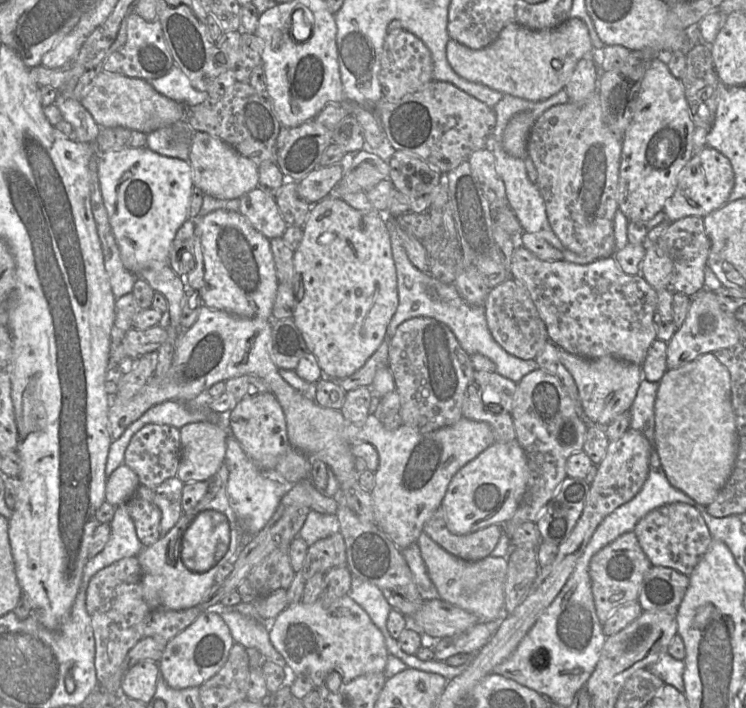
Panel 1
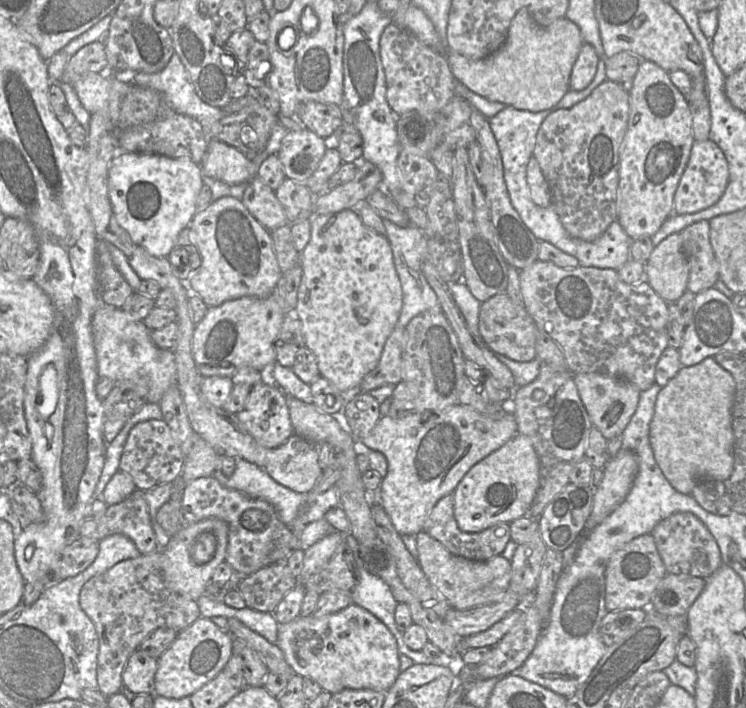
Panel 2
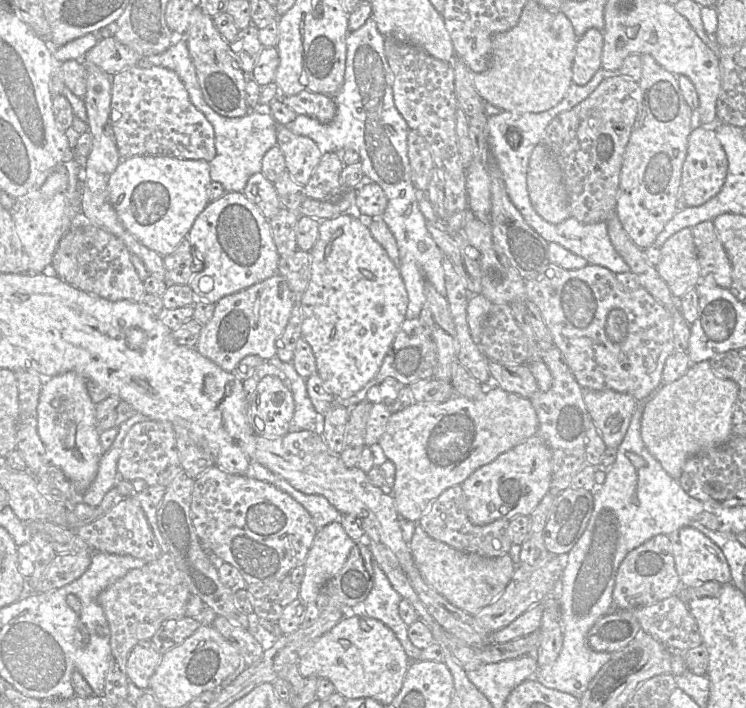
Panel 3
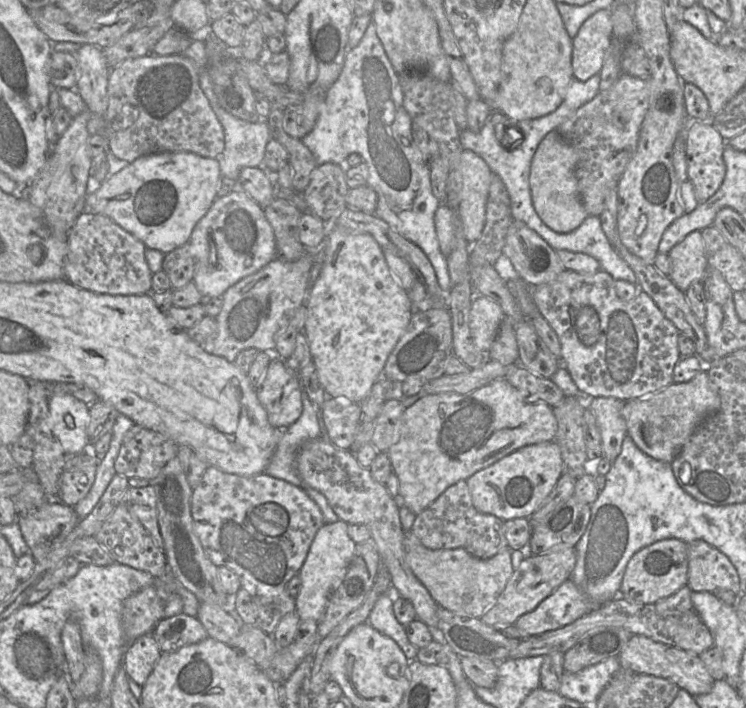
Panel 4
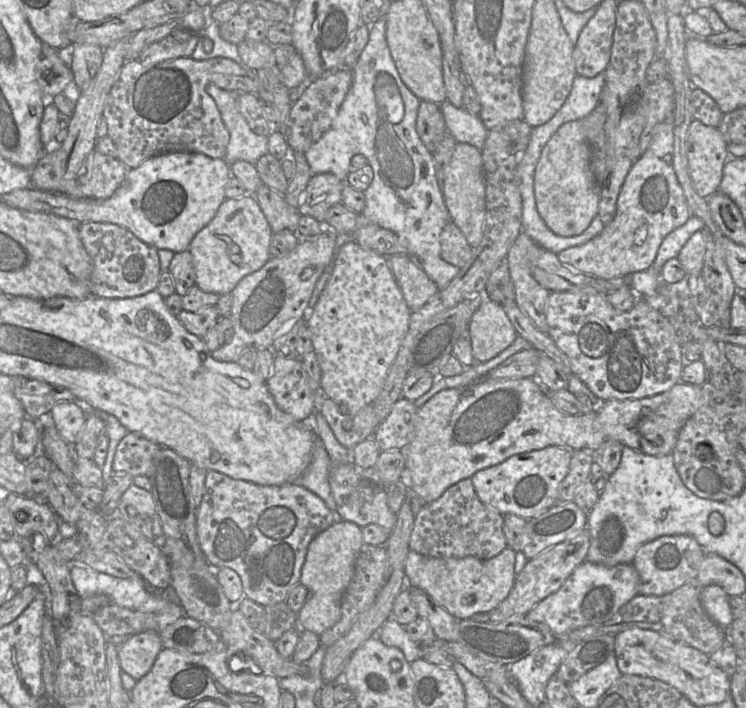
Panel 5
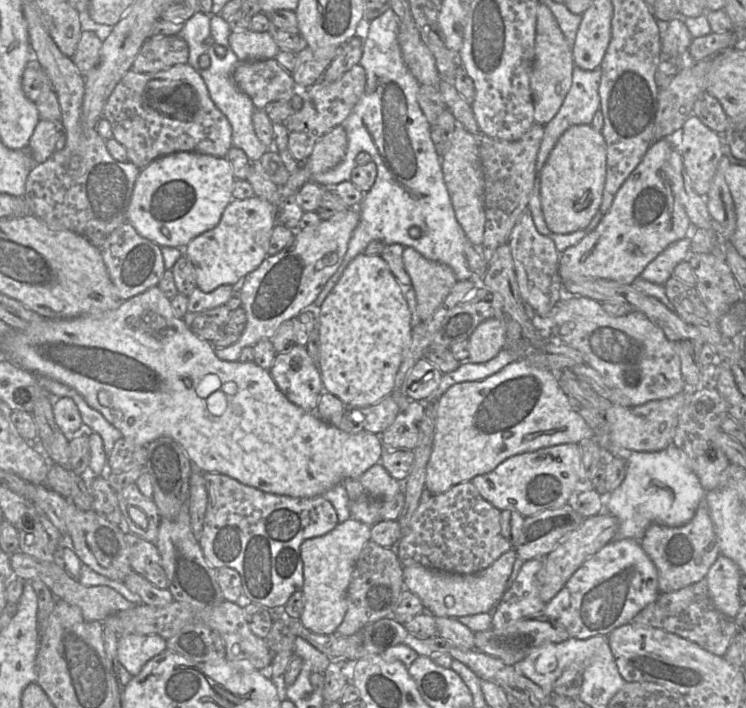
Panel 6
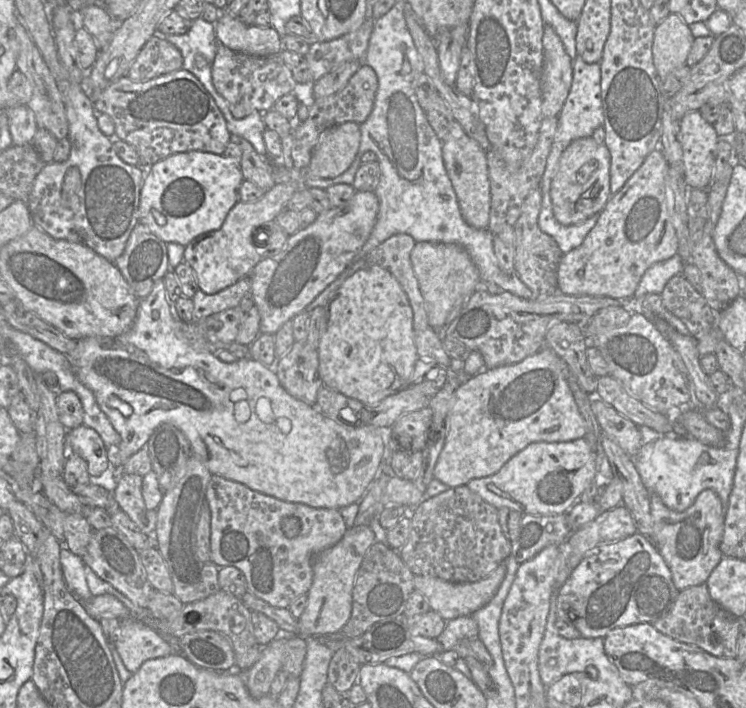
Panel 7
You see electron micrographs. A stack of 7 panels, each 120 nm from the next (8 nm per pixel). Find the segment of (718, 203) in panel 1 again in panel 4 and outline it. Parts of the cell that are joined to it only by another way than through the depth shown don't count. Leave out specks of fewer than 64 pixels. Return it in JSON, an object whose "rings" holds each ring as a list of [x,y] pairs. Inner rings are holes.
{"rings":[[[686,120],[687,173],[699,203],[713,196],[724,180],[725,142],[711,122]]]}

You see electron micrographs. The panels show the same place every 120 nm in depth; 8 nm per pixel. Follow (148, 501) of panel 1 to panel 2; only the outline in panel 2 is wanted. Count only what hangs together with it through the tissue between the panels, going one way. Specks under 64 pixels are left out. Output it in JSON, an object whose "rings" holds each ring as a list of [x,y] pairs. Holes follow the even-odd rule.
{"rings":[[[136,489],[122,502],[108,506],[105,514],[97,521],[84,519],[80,529],[81,537],[97,541],[114,534],[128,537],[142,555],[159,549],[144,491]]]}

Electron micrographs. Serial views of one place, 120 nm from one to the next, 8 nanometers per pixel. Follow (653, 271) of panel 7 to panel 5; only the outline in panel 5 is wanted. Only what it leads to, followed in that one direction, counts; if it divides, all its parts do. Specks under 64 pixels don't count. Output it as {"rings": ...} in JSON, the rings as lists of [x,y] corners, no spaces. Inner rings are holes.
{"rings":[[[692,215],[685,224],[670,232],[663,239],[650,270],[660,273],[666,261],[671,258],[677,258],[680,250],[693,233],[704,229],[704,222],[700,218]]]}

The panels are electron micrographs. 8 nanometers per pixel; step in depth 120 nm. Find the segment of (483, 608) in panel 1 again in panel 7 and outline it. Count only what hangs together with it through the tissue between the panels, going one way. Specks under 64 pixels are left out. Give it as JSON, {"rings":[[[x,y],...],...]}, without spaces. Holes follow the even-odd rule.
{"rings":[[[504,563],[483,579],[472,583],[454,583],[429,576],[414,576],[414,589],[421,592],[428,600],[430,610],[436,612],[445,621],[472,615],[485,606],[495,595],[506,573]]]}

